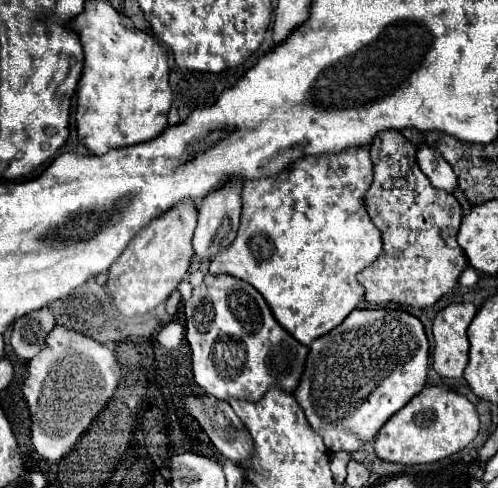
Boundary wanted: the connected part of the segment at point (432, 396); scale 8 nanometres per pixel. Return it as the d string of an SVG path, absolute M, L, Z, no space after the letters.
M425 387L401 413L395 413L377 433L375 453L383 461L417 465L417 463L435 463L445 459L461 449L465 449L479 431L479 417L475 405L445 387Z

